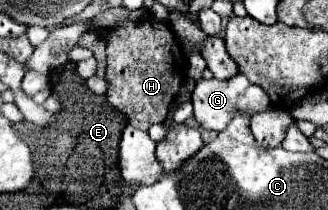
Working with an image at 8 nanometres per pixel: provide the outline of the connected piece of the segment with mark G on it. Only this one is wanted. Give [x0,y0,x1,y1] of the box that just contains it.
[191,74,271,132]

